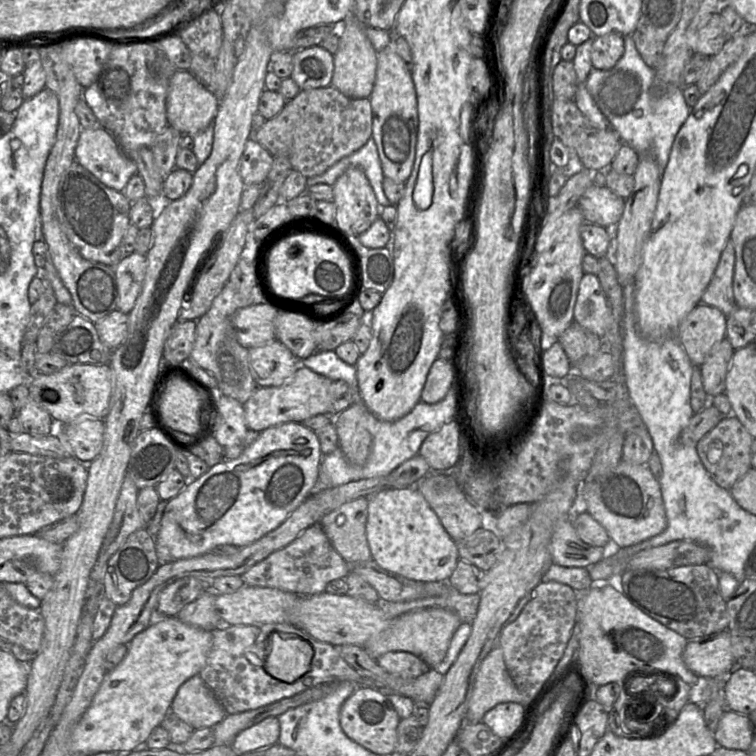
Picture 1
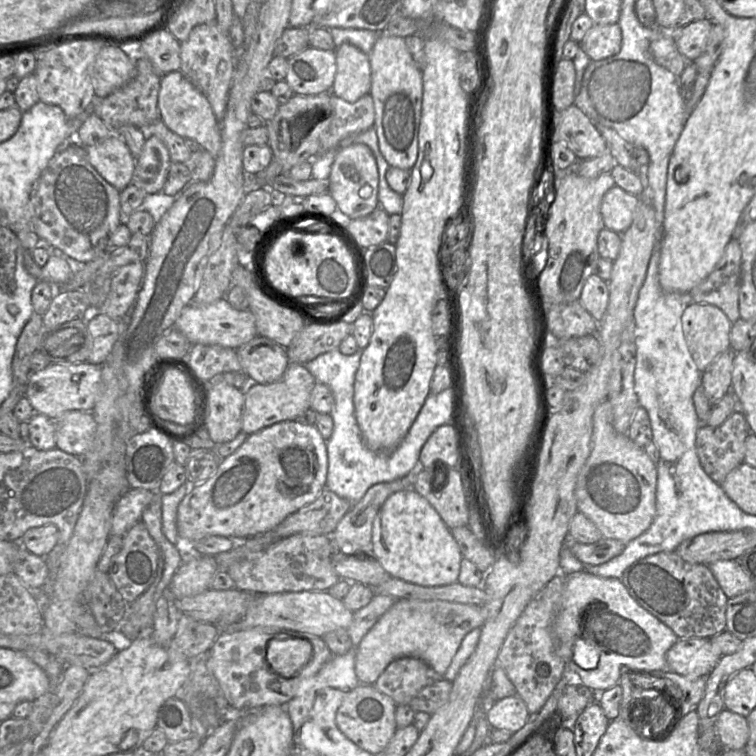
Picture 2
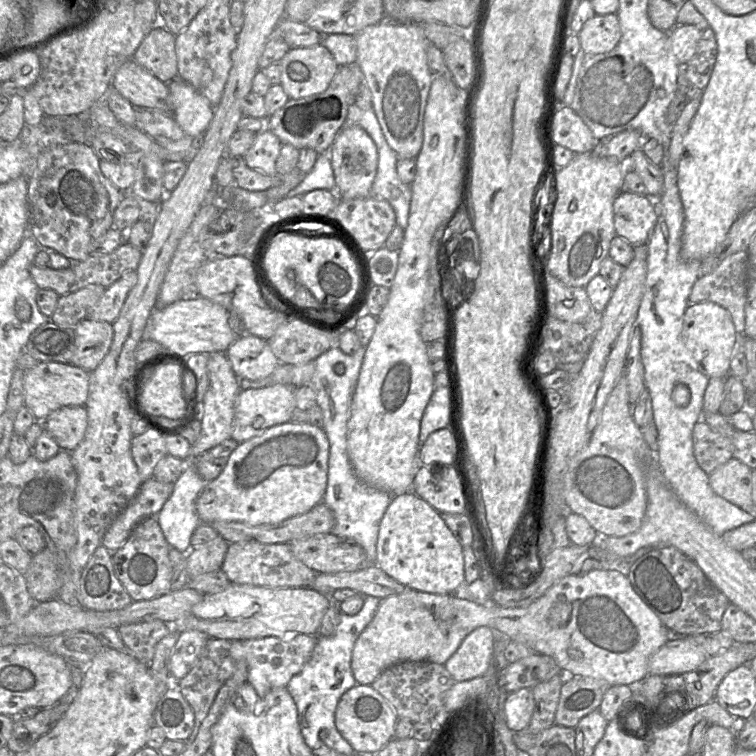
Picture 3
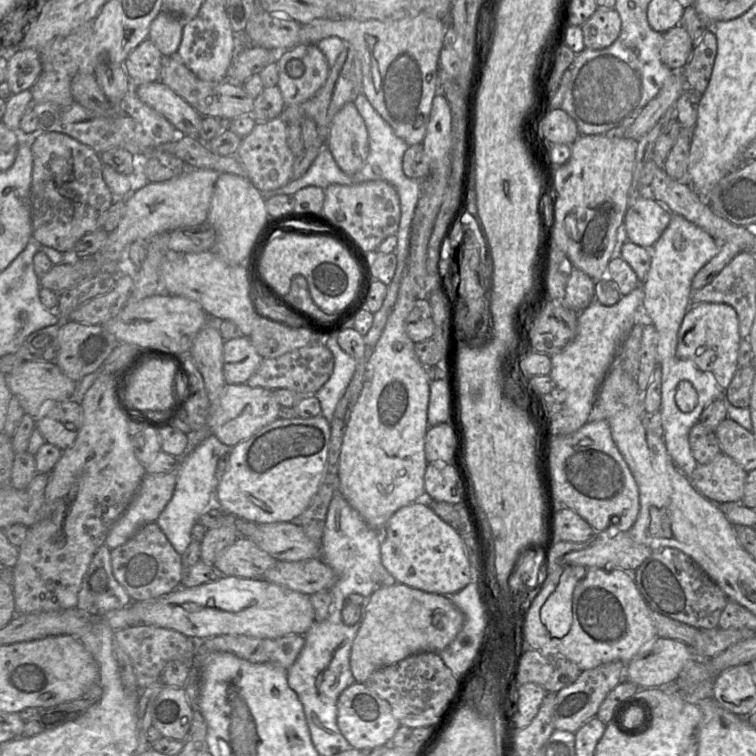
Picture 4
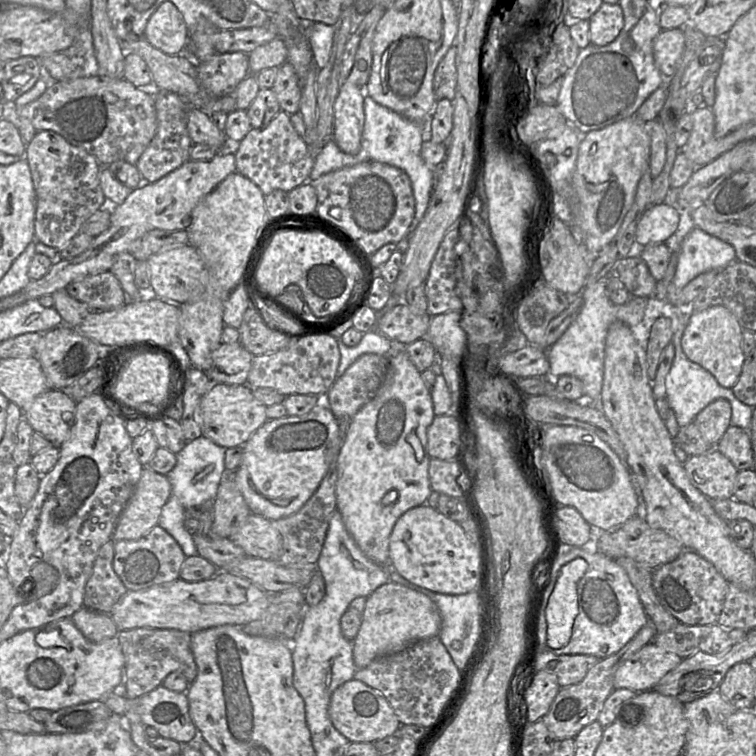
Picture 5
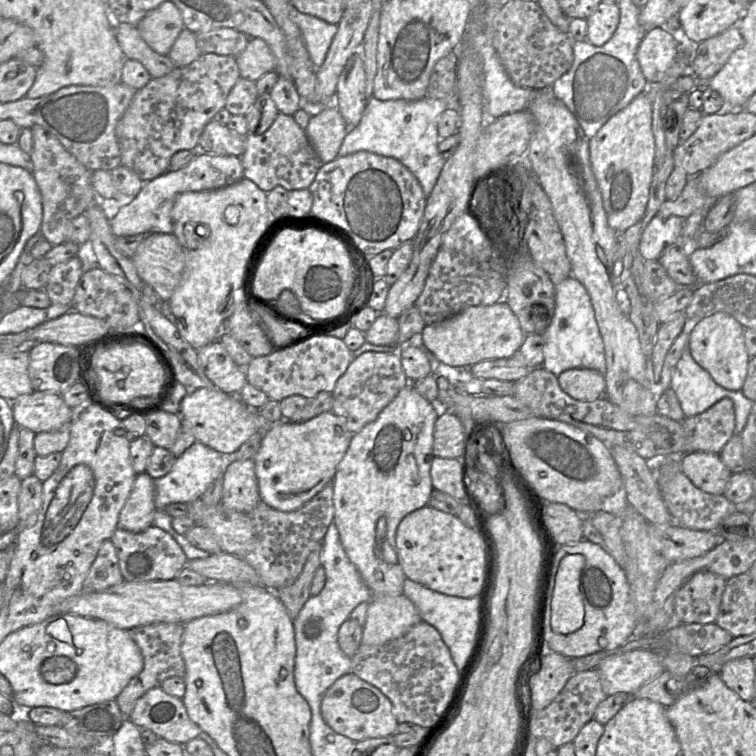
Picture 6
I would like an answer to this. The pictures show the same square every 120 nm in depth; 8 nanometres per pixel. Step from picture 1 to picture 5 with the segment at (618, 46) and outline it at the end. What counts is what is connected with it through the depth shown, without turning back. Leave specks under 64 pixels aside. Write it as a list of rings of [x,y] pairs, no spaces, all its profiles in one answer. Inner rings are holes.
[[[602,3],[589,19],[590,44],[605,46],[616,39],[624,26],[624,16],[619,3]]]

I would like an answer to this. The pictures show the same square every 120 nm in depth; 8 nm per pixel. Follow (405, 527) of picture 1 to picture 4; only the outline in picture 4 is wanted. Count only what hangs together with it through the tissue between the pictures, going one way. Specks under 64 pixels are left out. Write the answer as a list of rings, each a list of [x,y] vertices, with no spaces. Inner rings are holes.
[[[427,496],[398,509],[381,534],[381,562],[397,583],[433,594],[452,595],[471,582],[461,536],[427,505]]]

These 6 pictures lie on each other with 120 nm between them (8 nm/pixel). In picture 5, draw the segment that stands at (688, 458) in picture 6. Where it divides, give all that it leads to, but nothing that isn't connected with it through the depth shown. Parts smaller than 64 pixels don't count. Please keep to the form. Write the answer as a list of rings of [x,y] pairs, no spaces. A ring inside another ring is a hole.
[[[718,449],[689,456],[683,468],[690,482],[708,499],[733,498],[738,470]]]

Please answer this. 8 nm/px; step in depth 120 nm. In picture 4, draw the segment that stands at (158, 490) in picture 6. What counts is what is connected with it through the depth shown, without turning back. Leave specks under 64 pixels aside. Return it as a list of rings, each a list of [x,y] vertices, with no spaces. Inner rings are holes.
[[[213,434],[201,442],[188,456],[177,464],[176,485],[172,498],[159,515],[156,523],[173,548],[182,555],[192,541],[191,530],[200,515],[214,503],[216,468],[220,457],[230,452],[230,447]]]

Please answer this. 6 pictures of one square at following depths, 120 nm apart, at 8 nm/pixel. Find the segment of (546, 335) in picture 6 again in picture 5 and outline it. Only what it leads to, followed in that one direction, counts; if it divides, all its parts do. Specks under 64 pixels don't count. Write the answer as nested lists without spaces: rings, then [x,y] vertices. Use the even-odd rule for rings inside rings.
[[[607,279],[596,283],[587,283],[581,292],[582,308],[576,319],[563,335],[547,350],[550,371],[547,377],[558,378],[572,375],[583,383],[584,402],[598,405],[604,375],[605,339],[608,327],[615,321],[621,321],[630,328],[643,318],[649,297],[631,296],[624,304],[614,304],[606,293]]]

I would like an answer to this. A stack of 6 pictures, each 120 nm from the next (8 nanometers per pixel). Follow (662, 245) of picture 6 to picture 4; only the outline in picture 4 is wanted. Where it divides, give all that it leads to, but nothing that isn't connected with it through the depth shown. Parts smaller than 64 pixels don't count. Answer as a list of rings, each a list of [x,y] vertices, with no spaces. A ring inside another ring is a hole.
[[[629,196],[629,206],[625,212],[623,231],[628,241],[651,247],[668,226],[672,212],[655,199]]]

